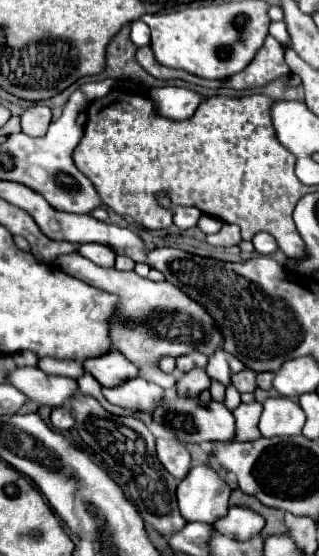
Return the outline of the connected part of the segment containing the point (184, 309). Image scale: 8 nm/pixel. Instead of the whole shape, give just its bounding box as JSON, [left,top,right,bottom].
[55,253,223,383]

